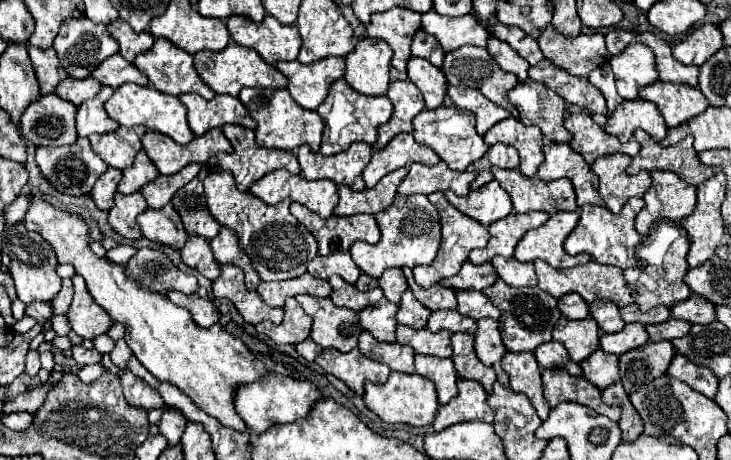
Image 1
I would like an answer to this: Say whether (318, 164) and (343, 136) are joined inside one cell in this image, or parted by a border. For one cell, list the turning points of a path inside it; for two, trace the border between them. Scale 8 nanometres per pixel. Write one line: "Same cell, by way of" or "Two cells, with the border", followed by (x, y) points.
Two cells, with the border (320, 152), (321, 155), (333, 156), (337, 153), (341, 153), (341, 151), (346, 151), (353, 143), (356, 142), (365, 142), (374, 145)

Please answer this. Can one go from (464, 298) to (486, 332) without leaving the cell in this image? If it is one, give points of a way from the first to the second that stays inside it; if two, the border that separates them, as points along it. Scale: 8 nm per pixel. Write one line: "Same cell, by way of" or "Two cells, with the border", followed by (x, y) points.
Two cells, with the border (477, 322), (479, 321), (479, 319), (484, 318), (491, 318), (495, 321), (498, 321)

